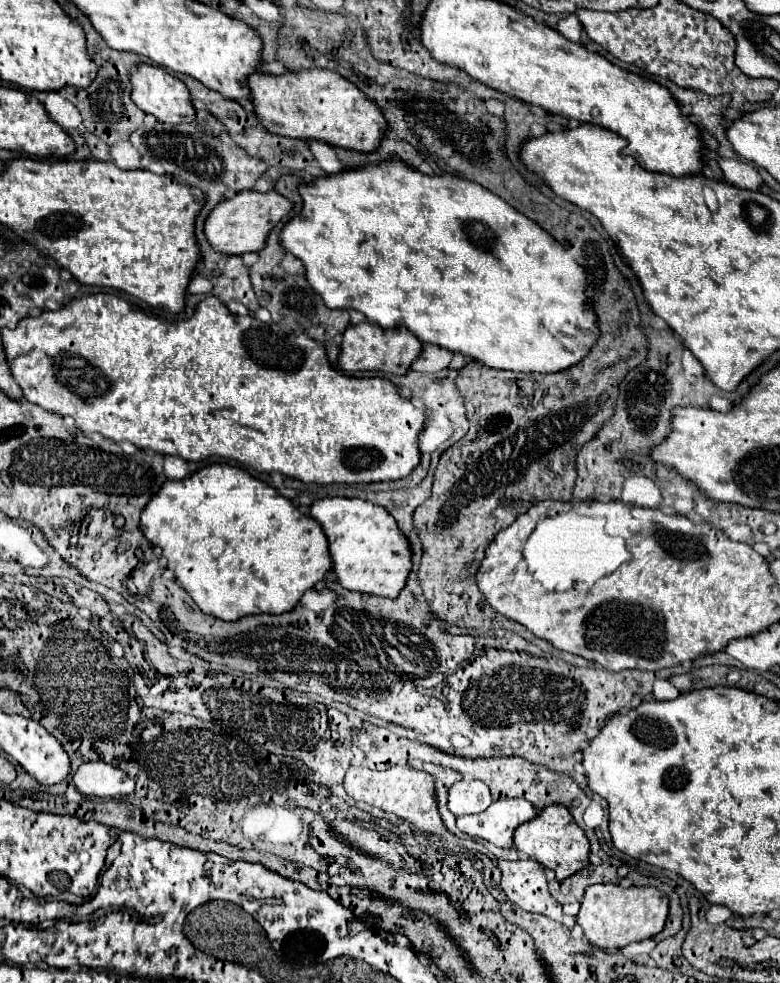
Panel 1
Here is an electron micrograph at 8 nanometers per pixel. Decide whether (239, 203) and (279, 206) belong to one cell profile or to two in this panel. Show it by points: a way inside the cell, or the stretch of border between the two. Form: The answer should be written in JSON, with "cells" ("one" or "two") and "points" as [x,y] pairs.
{"cells":"one","points":[[258,196]]}

